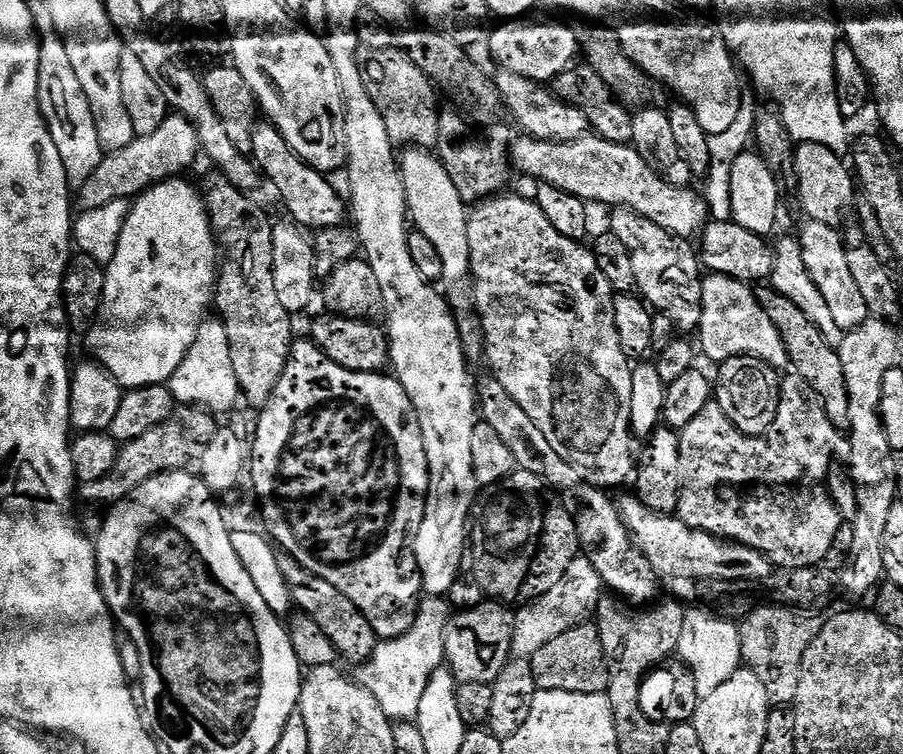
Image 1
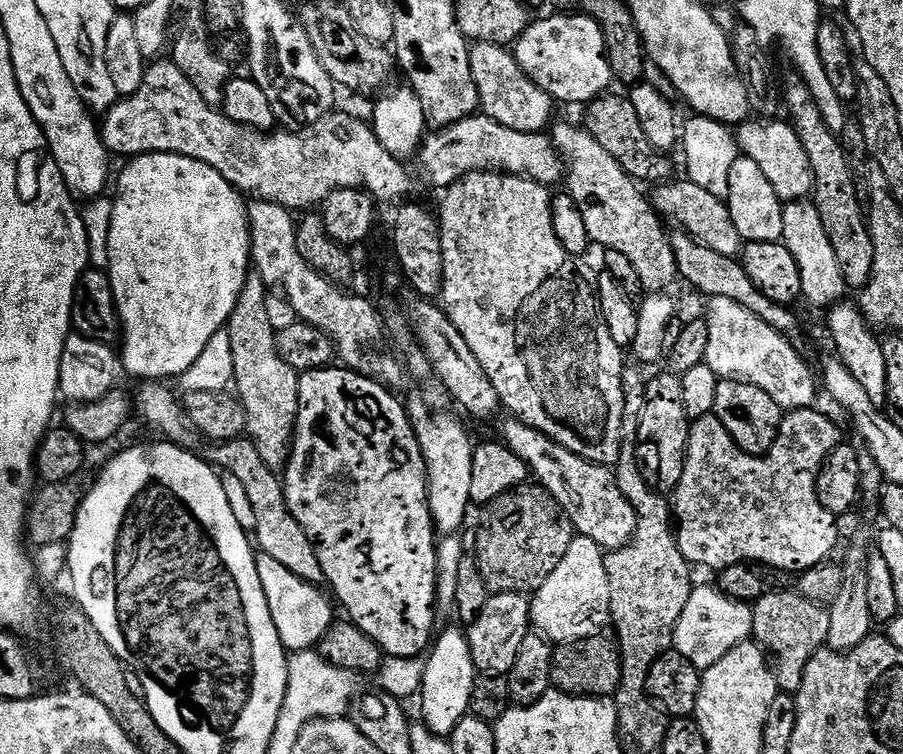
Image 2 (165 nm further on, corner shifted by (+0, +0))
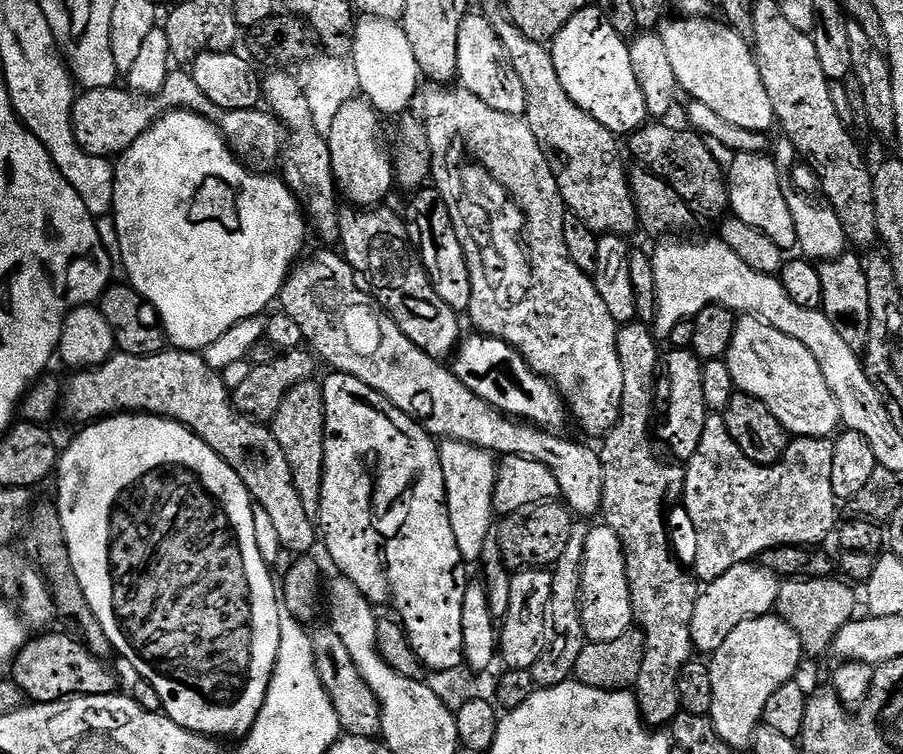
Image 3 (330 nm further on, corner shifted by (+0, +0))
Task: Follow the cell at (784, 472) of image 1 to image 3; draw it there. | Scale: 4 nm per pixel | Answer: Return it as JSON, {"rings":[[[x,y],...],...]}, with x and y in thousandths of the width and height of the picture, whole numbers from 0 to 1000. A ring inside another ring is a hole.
{"rings":[[[785,550],[777,570],[777,586],[769,597],[769,607],[760,613],[755,626],[755,654],[762,690],[771,704],[772,771],[787,772],[795,768],[814,748],[836,744],[848,729],[863,721],[908,724],[917,710],[928,700],[926,672],[928,664],[920,643],[925,588],[911,578],[883,578],[874,588],[868,606],[859,615],[836,615],[808,581],[801,550]]]}

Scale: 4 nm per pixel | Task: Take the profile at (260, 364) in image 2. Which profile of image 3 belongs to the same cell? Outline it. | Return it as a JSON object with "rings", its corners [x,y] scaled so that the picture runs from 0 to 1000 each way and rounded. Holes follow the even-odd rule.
{"rings":[[[349,503],[326,512],[326,517],[321,517],[317,528],[312,528],[312,538],[308,538],[308,549],[300,557],[299,566],[308,592],[312,592],[312,602],[317,602],[317,613],[321,613],[326,650],[330,650],[330,660],[334,660],[334,671],[339,671],[339,682],[347,687],[353,686],[359,627],[358,513]]]}

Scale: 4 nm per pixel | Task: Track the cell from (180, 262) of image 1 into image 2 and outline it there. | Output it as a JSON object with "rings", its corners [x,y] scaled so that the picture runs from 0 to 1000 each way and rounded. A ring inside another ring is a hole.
{"rings":[[[167,202],[161,207],[152,207],[143,211],[142,218],[137,223],[137,229],[133,233],[133,261],[127,261],[124,272],[124,297],[122,300],[122,316],[120,317],[120,342],[122,346],[122,365],[125,373],[131,374],[131,398],[134,405],[134,423],[137,426],[137,434],[135,438],[135,476],[137,480],[137,492],[144,500],[152,499],[152,505],[155,507],[182,507],[187,501],[185,499],[195,499],[195,501],[203,500],[205,493],[214,492],[218,487],[217,483],[221,477],[221,471],[230,462],[230,455],[243,443],[247,435],[256,426],[257,418],[261,415],[261,410],[266,407],[268,402],[268,394],[272,387],[272,378],[276,375],[275,371],[275,345],[277,350],[277,325],[281,318],[281,302],[277,296],[277,288],[275,284],[275,271],[272,269],[271,261],[261,251],[260,247],[254,239],[248,236],[241,225],[237,225],[228,215],[219,215],[215,210],[206,210],[205,207],[198,207],[197,204],[188,204],[187,202]]]}

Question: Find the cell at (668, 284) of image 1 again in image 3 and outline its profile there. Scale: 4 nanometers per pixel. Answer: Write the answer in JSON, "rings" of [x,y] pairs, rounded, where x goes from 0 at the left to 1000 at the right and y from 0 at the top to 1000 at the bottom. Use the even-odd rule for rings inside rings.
{"rings":[[[557,15],[544,17],[543,25],[560,66],[569,98],[574,98],[574,103],[578,103],[578,114],[583,119],[580,154],[587,172],[591,172],[591,183],[596,183],[596,194],[600,194],[600,199],[609,215],[611,229],[618,241],[618,252],[625,264],[626,277],[632,285],[645,289],[645,294],[649,294],[649,300],[653,300],[653,305],[658,305],[662,310],[694,314],[695,308],[705,306],[704,275],[695,245],[695,228],[693,221],[691,223],[692,208],[689,202],[689,208],[687,208],[687,202],[682,198],[683,182],[676,172],[671,172],[671,167],[663,164],[652,149],[646,149],[633,134],[631,125],[627,125],[627,119],[622,119],[622,109],[618,109],[618,95],[614,93],[611,70],[604,60],[583,50],[583,45],[578,45],[578,40],[574,40],[574,34],[569,34]]]}

